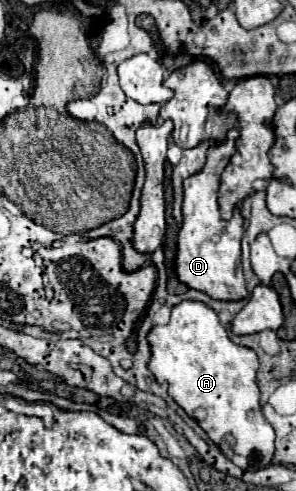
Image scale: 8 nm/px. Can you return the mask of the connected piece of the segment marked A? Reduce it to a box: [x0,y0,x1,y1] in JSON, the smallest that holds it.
[149,301,275,471]

